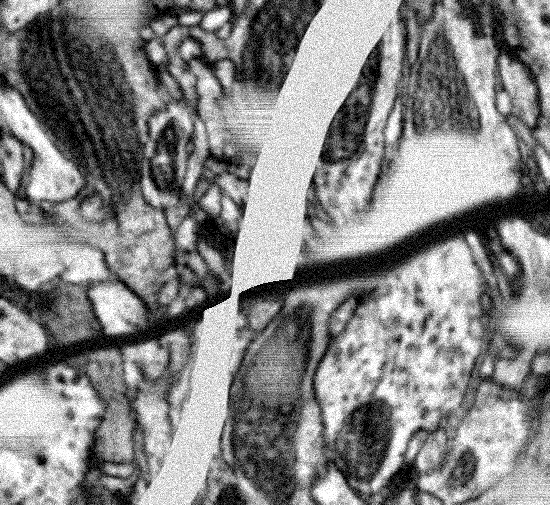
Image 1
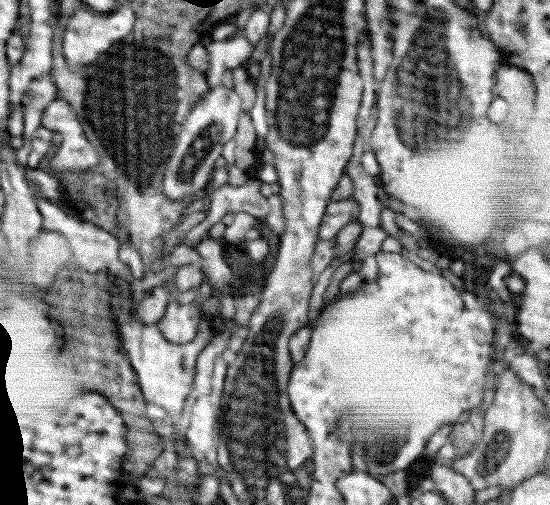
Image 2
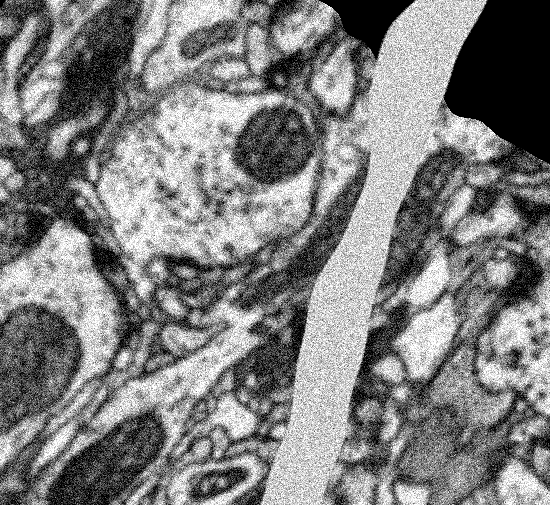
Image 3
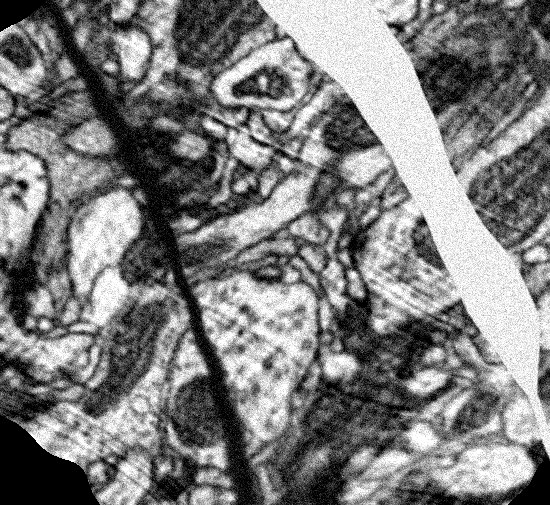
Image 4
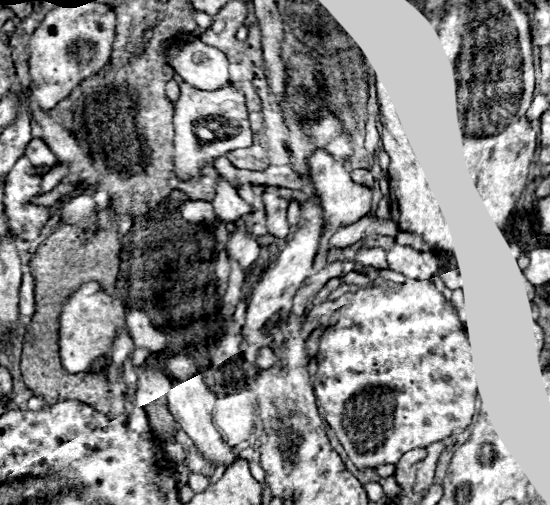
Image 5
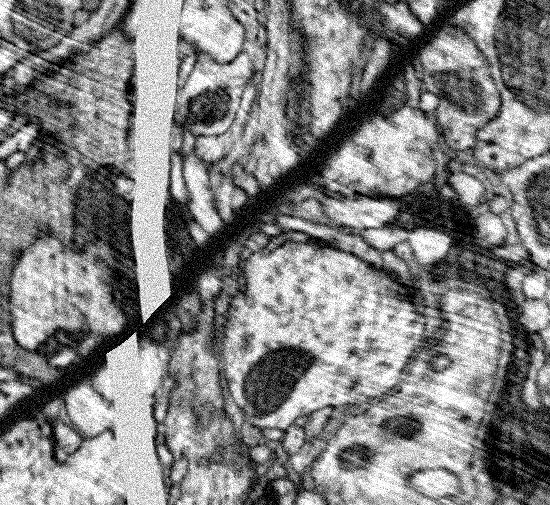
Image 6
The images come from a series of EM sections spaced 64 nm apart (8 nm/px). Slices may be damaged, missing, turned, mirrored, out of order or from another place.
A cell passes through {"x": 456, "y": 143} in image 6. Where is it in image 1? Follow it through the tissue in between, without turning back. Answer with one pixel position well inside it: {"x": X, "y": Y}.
{"x": 517, "y": 78}

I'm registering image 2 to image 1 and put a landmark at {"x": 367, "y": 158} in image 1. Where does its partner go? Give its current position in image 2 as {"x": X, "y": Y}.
{"x": 336, "y": 145}

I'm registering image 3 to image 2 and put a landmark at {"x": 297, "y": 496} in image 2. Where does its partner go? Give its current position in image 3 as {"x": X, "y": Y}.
{"x": 442, "y": 163}

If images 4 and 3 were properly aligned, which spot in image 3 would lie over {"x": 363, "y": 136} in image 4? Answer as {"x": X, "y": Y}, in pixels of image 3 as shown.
{"x": 126, "y": 438}

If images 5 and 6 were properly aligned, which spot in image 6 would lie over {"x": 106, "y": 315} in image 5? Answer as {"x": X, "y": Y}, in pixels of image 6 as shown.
{"x": 64, "y": 284}

